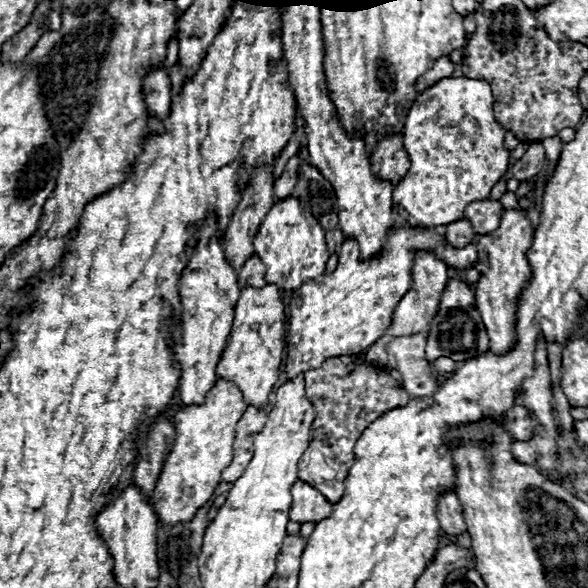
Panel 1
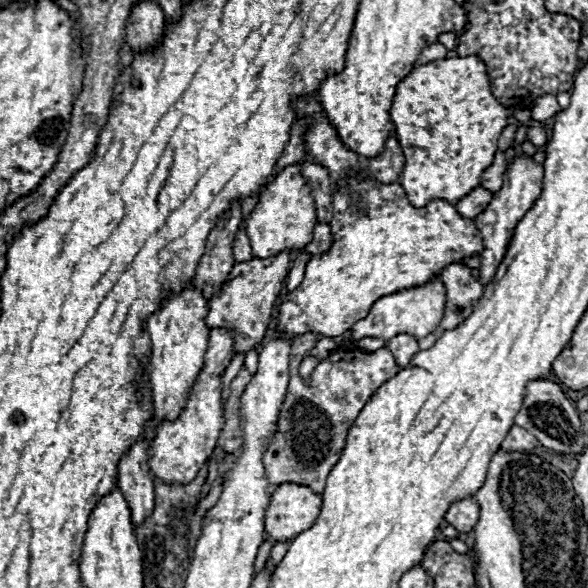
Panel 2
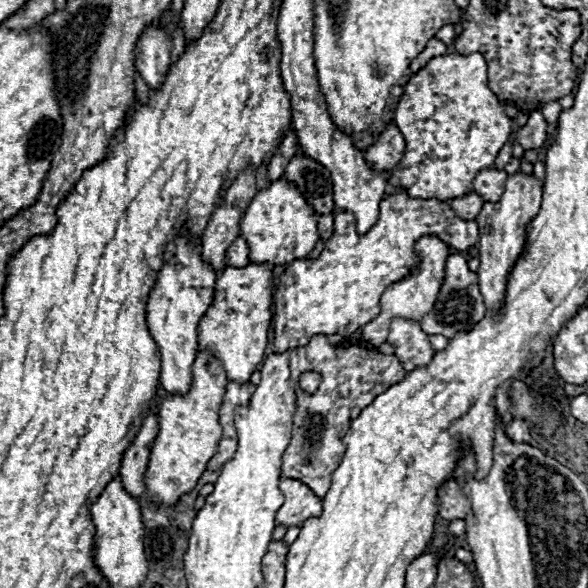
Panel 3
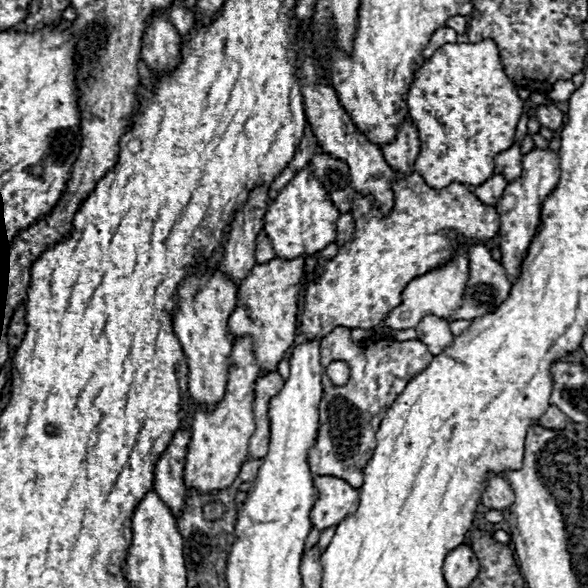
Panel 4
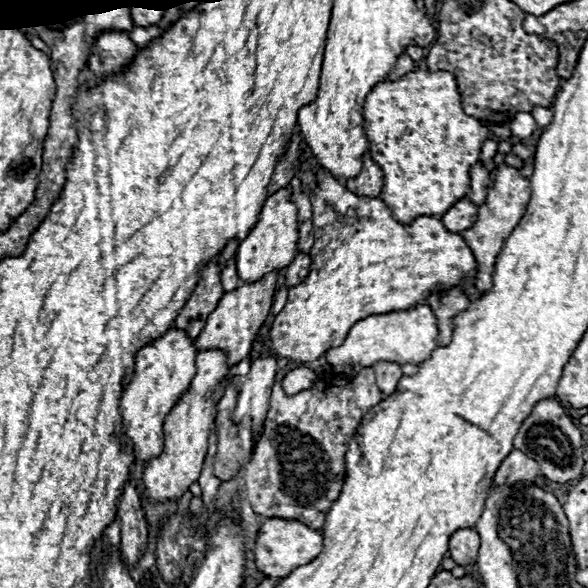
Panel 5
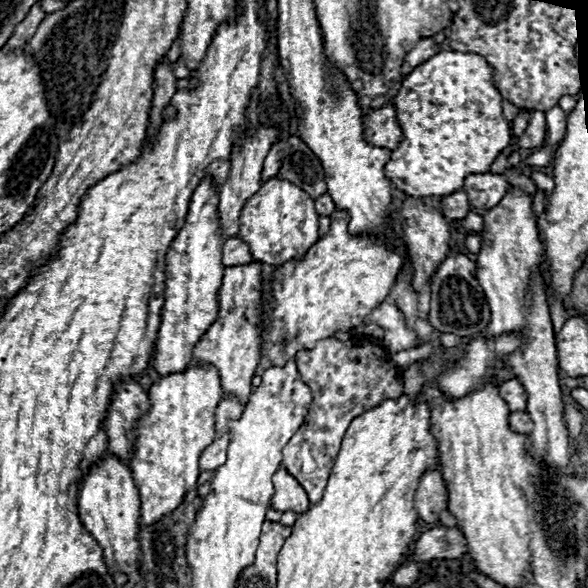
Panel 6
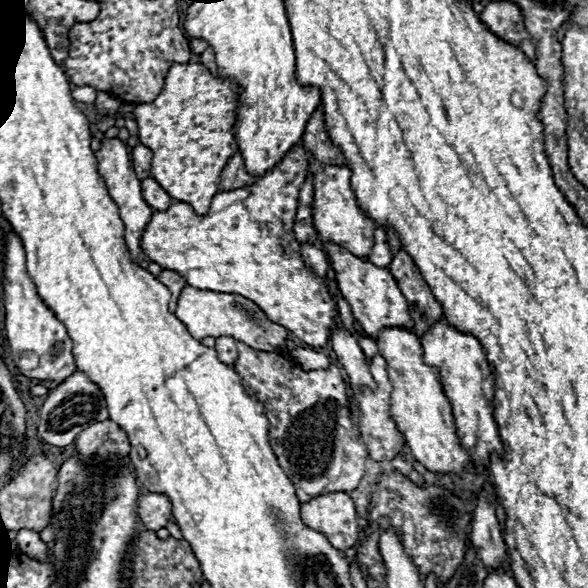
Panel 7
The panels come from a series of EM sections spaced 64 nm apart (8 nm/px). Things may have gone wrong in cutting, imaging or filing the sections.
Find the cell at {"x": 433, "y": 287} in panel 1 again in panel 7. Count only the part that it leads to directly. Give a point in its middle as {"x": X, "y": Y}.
{"x": 216, "y": 314}

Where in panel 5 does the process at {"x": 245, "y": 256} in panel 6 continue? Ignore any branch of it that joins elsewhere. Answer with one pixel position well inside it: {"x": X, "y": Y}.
{"x": 231, "y": 281}

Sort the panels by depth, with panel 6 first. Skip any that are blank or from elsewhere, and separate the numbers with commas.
6, 1, 3, 4, 2, 5, 7

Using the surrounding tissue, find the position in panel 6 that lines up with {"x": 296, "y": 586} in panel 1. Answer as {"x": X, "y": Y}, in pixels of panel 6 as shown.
{"x": 273, "y": 581}

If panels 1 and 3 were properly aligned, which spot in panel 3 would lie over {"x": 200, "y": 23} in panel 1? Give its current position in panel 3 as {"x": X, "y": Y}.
{"x": 198, "y": 6}

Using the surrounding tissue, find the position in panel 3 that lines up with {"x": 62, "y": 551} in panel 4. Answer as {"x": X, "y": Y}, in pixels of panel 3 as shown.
{"x": 21, "y": 540}

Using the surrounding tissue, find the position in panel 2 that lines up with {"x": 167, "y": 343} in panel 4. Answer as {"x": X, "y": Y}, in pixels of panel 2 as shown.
{"x": 139, "y": 339}

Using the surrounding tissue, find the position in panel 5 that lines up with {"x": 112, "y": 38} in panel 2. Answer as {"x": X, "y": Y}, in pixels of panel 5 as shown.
{"x": 80, "y": 73}

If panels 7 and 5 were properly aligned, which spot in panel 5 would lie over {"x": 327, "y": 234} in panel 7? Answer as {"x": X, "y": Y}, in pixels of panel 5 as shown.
{"x": 283, "y": 253}

